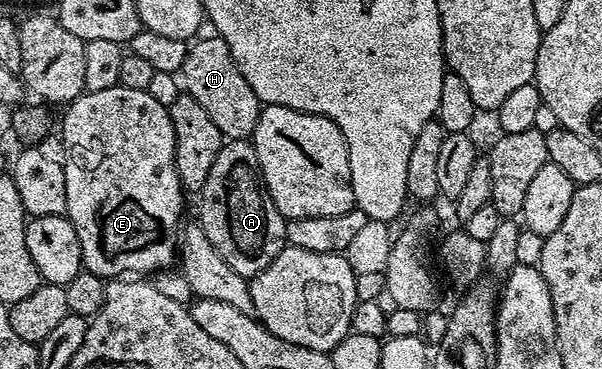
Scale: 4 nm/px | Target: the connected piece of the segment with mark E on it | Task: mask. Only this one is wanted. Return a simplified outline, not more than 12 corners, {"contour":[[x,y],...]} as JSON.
{"contour":[[85,91],[60,120],[84,270],[187,199],[169,109]]}

